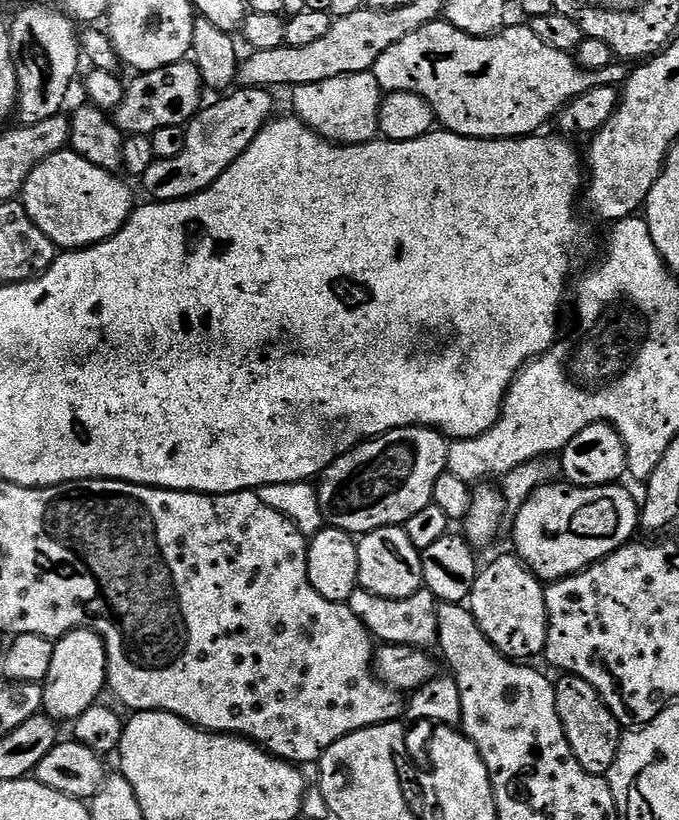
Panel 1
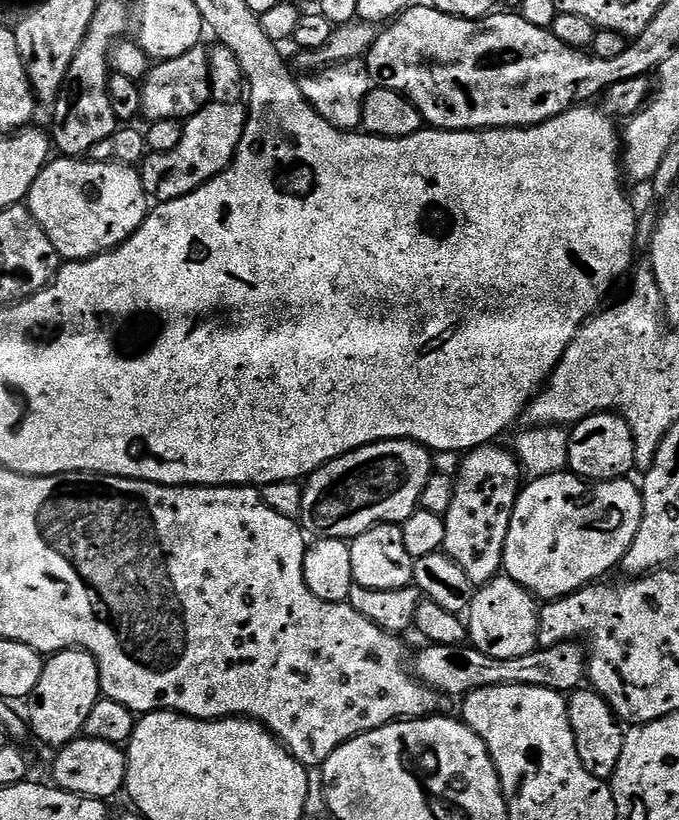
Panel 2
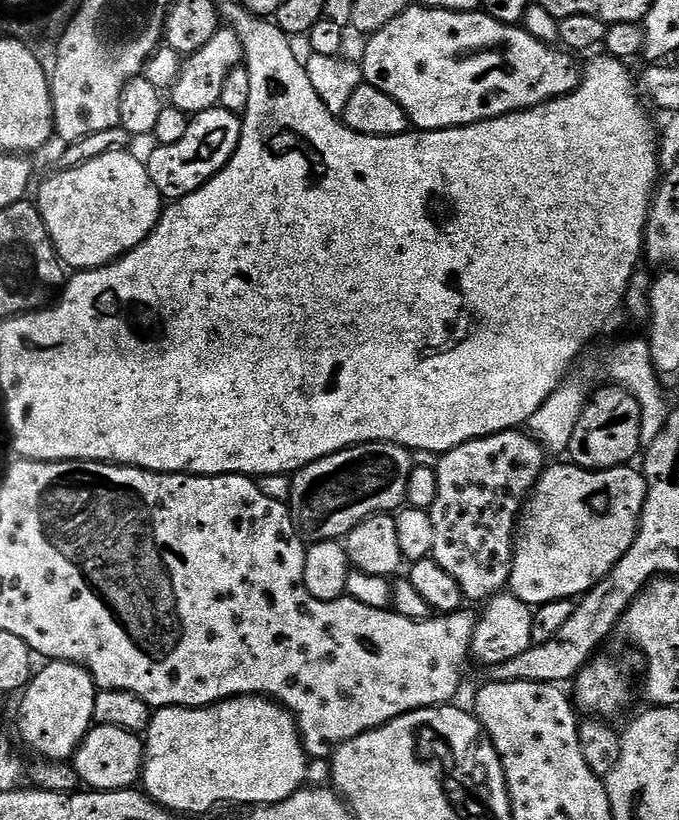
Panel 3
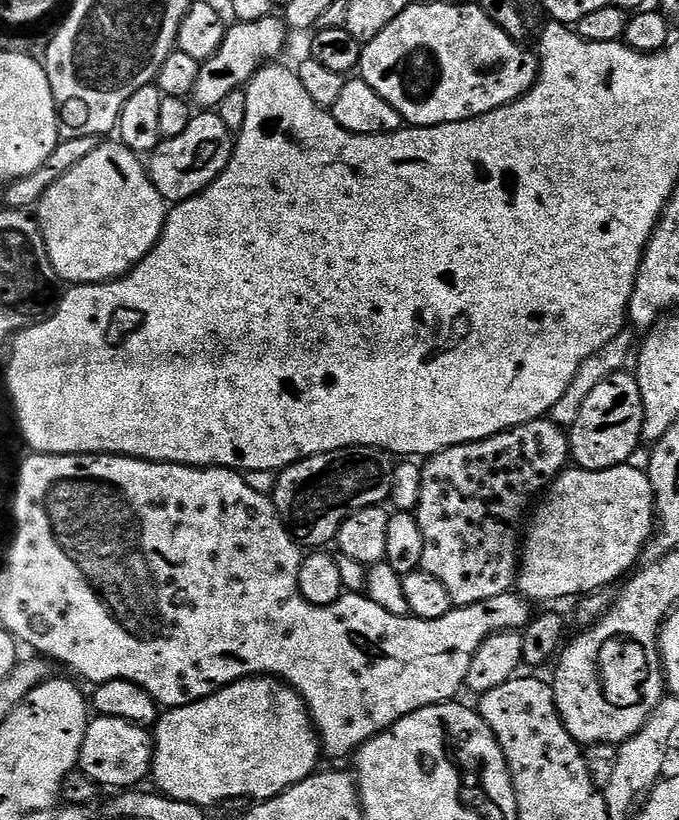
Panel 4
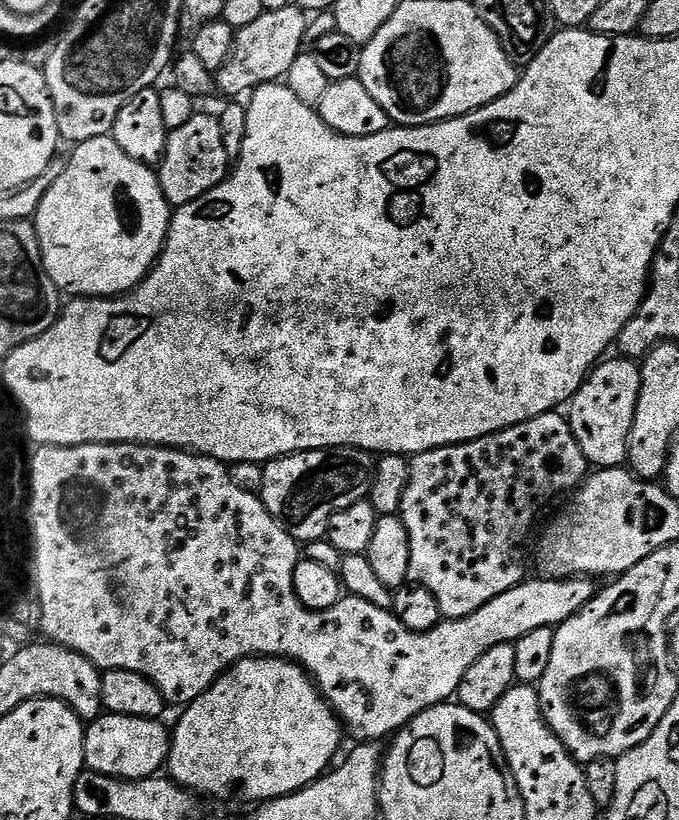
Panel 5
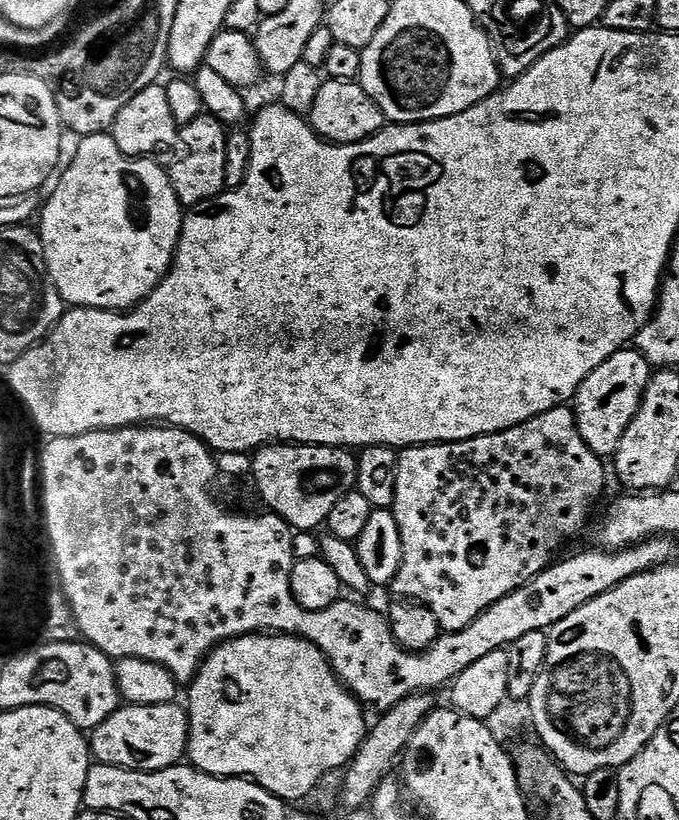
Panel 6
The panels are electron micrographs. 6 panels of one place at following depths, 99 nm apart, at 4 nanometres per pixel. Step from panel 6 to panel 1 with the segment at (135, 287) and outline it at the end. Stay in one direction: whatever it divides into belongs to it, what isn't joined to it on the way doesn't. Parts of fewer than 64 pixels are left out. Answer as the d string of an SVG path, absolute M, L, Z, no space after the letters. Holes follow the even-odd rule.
M71 150L56 152L50 158L40 161L30 178L24 183L22 203L28 212L28 217L35 222L38 230L50 238L57 249L79 250L101 244L114 233L119 232L121 226L127 222L134 211L132 192L119 180L119 175L102 170L86 158L82 158Z

